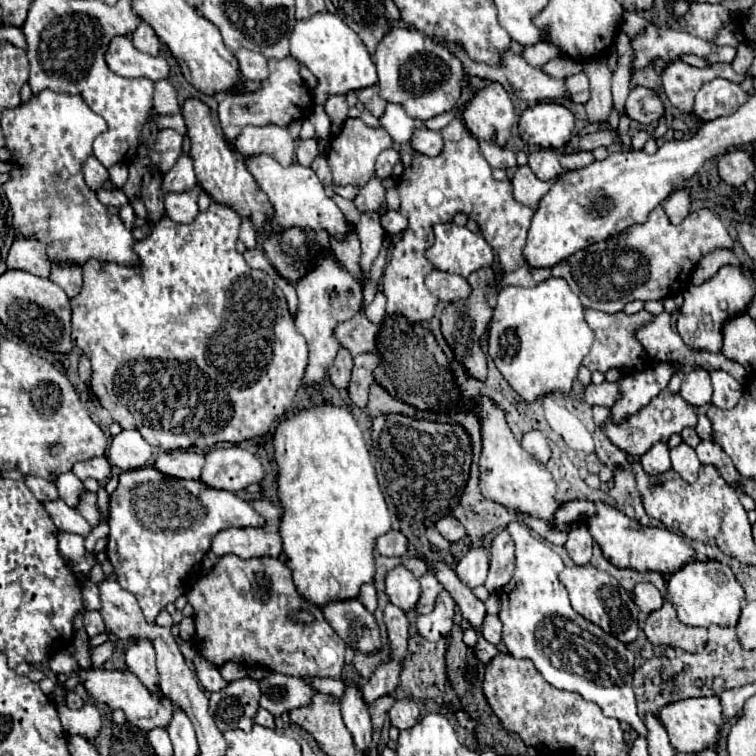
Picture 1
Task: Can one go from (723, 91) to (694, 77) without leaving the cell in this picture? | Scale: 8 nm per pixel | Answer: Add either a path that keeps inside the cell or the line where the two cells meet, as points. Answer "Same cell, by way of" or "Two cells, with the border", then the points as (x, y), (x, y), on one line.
Two cells, with the border (691, 114), (695, 96), (707, 82), (721, 77), (729, 82), (740, 83)

